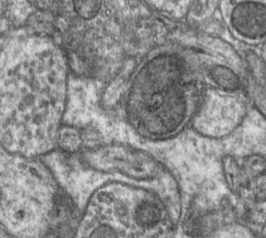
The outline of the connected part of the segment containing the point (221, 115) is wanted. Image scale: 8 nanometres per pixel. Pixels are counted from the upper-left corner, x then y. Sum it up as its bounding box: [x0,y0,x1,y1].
[189,87,247,138]

